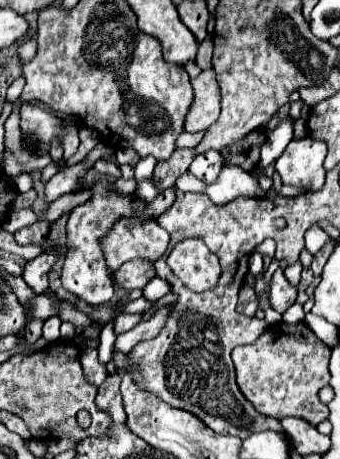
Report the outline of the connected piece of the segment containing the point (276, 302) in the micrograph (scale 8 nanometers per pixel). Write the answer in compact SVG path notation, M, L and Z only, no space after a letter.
M277 269L277 271L273 273L273 277L271 277L271 295L269 295L271 307L273 307L275 311L283 313L289 305L293 305L295 297L297 297L297 287L293 287L293 285L289 285L289 283L285 281L283 269Z

